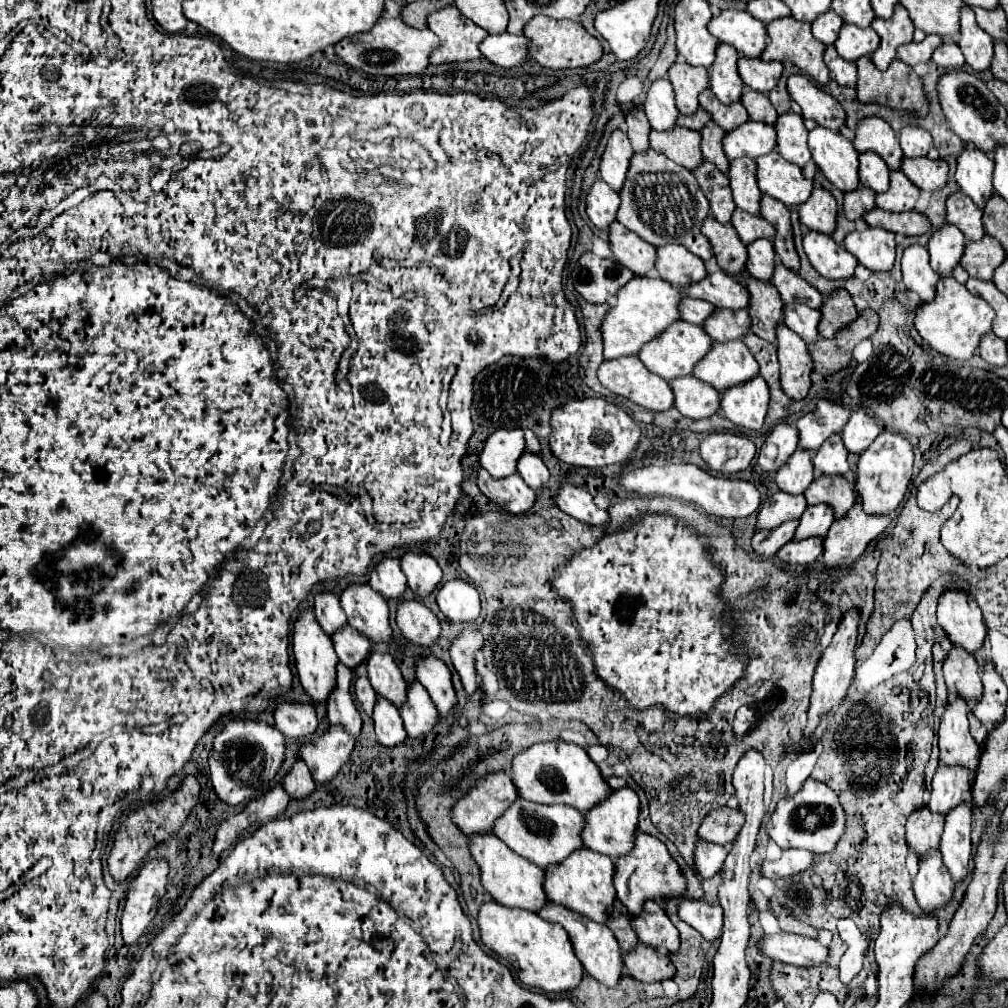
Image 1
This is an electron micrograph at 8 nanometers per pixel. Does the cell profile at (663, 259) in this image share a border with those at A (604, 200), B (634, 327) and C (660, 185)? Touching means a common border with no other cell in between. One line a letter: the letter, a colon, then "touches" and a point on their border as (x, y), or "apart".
A: apart
B: touches (667, 281)
C: touches (684, 247)

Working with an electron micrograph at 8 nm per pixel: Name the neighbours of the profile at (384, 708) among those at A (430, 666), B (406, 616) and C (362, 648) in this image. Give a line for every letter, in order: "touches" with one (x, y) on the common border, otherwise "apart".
A: apart
B: apart
C: apart

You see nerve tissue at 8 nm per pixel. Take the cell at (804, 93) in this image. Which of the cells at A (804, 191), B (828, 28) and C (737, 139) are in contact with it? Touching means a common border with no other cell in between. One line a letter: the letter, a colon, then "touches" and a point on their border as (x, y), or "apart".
A: apart
B: apart
C: apart

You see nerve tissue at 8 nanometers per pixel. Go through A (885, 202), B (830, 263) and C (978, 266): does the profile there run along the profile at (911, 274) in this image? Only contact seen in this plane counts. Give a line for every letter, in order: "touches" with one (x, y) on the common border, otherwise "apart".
A: apart
B: apart
C: apart

